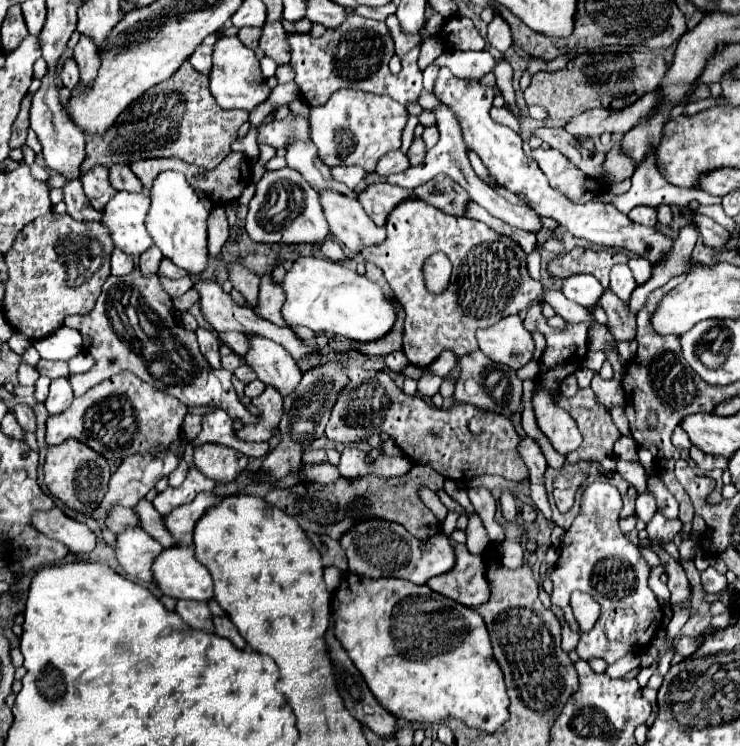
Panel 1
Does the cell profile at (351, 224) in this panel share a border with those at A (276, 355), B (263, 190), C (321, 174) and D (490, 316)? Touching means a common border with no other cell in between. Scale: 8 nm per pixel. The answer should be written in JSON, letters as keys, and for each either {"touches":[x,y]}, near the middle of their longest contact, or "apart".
{"A":"apart","B":{"touches":[323,213]},"C":{"touches":[338,191]},"D":{"touches":[376,243]}}

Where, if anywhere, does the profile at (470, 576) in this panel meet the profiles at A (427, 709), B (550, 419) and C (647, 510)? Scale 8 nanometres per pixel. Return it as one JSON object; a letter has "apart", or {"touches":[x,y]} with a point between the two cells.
{"A":{"touches":[450,597]},"B":"apart","C":"apart"}

